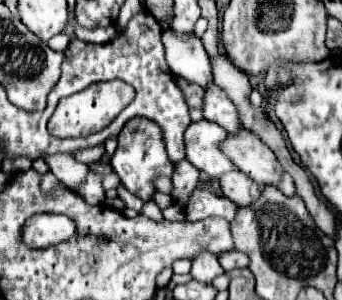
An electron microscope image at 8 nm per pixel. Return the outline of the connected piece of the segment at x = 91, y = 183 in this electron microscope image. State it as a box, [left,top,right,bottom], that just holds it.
[71,171,106,205]

